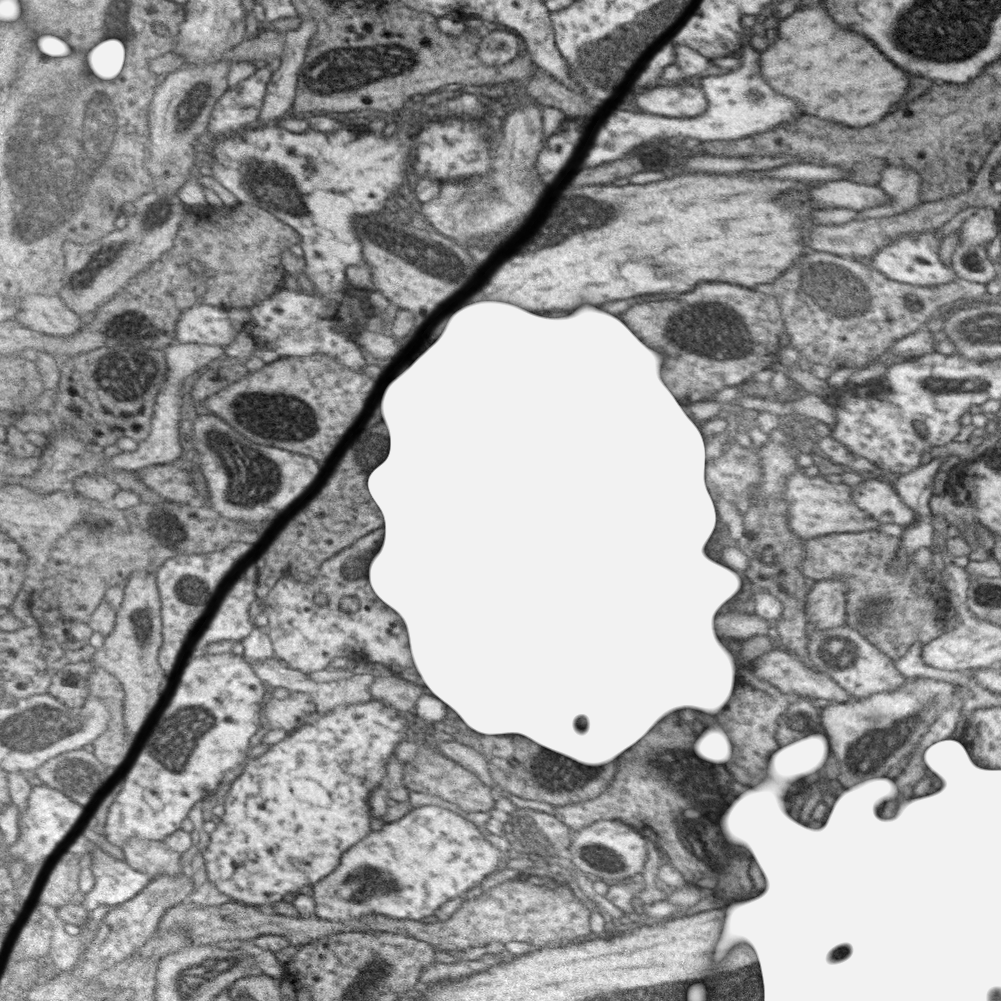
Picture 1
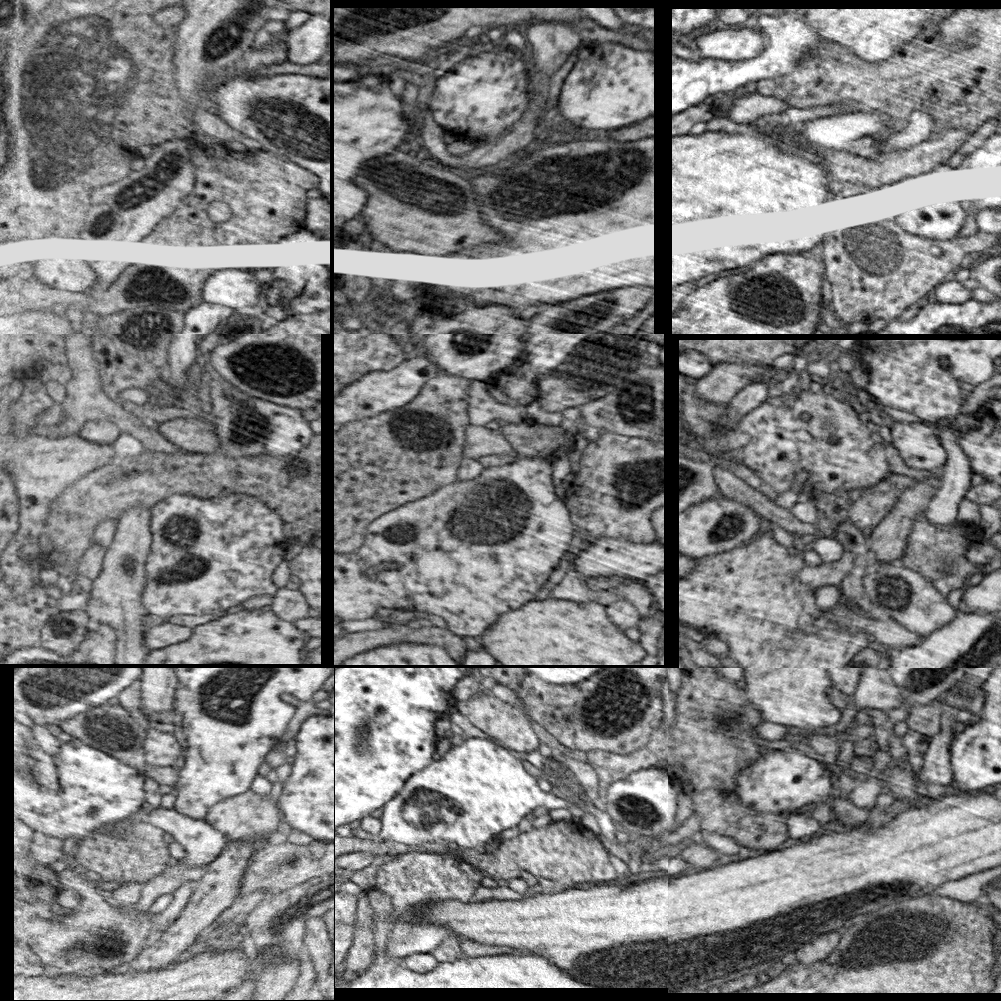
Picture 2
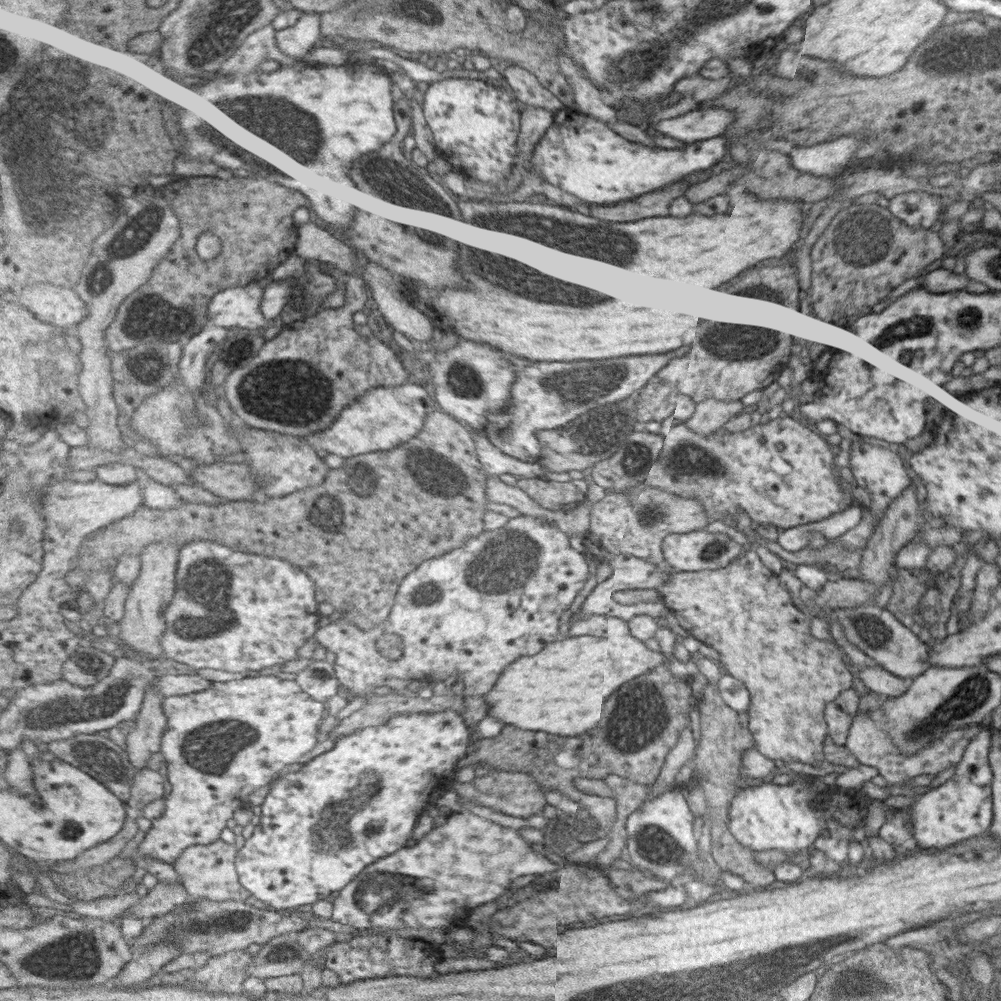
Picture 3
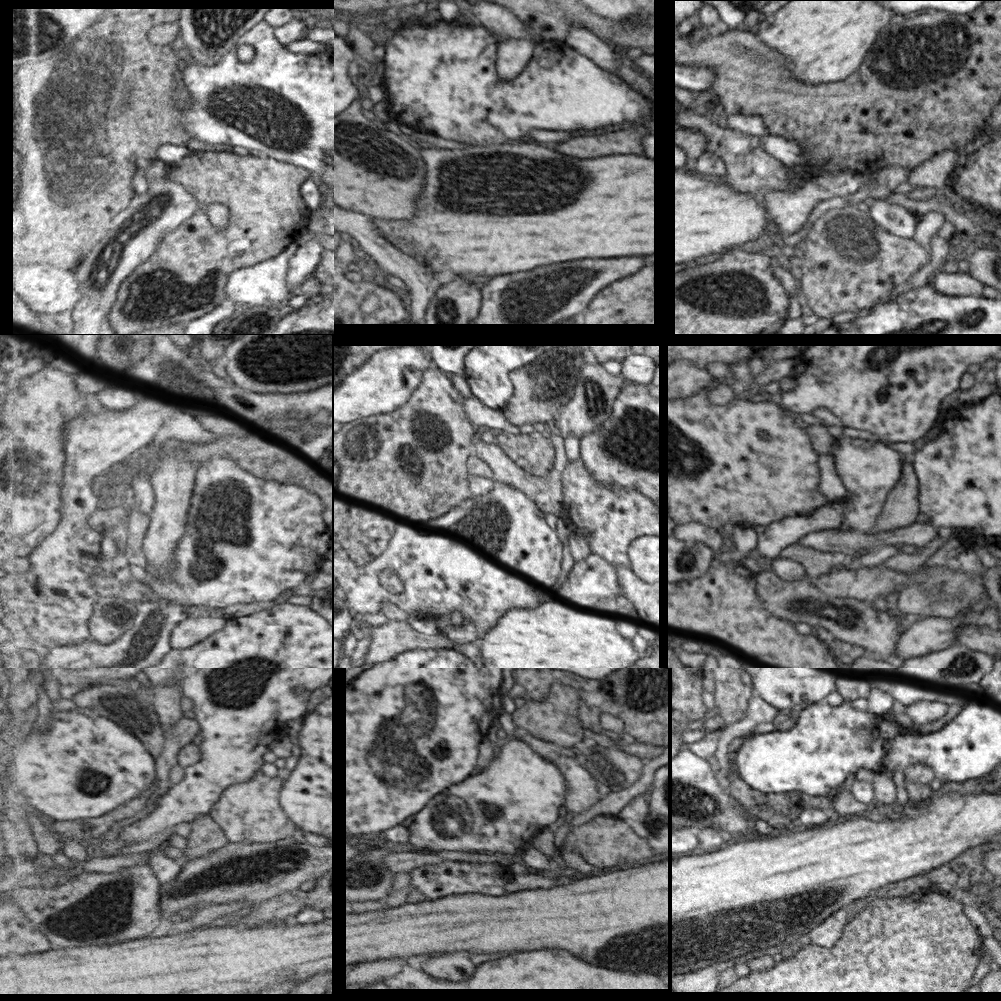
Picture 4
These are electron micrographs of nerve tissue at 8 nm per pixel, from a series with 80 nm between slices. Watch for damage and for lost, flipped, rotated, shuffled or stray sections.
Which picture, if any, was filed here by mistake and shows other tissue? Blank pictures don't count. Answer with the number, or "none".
none

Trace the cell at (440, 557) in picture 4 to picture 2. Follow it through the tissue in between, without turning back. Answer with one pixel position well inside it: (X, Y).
(480, 547)

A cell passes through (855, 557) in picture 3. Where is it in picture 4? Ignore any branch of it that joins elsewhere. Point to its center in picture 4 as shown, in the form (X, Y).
(817, 564)

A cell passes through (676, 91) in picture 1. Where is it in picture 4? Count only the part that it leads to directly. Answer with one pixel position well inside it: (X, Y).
(699, 78)

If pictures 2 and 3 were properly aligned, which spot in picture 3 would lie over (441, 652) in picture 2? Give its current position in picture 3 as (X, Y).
(447, 720)

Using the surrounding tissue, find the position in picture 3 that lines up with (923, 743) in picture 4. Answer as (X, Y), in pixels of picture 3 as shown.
(899, 814)

